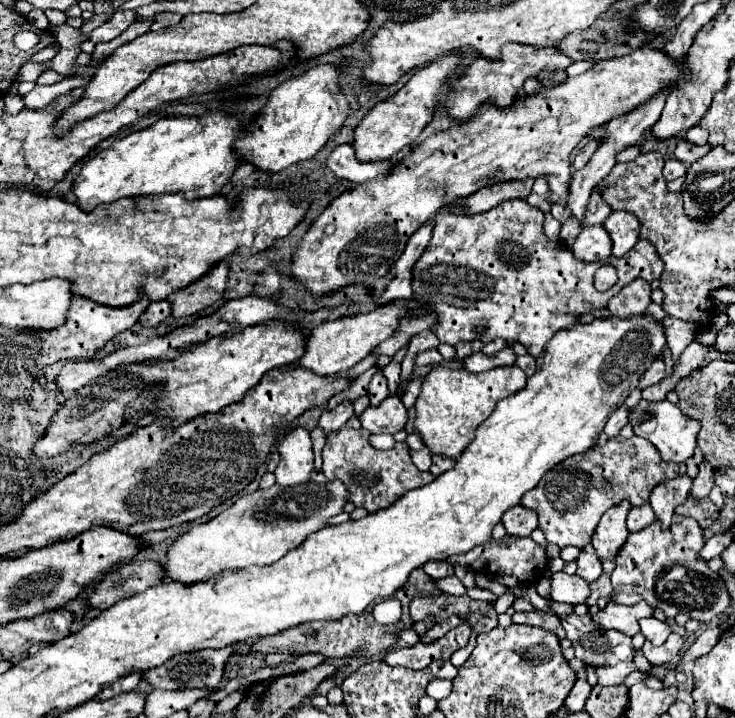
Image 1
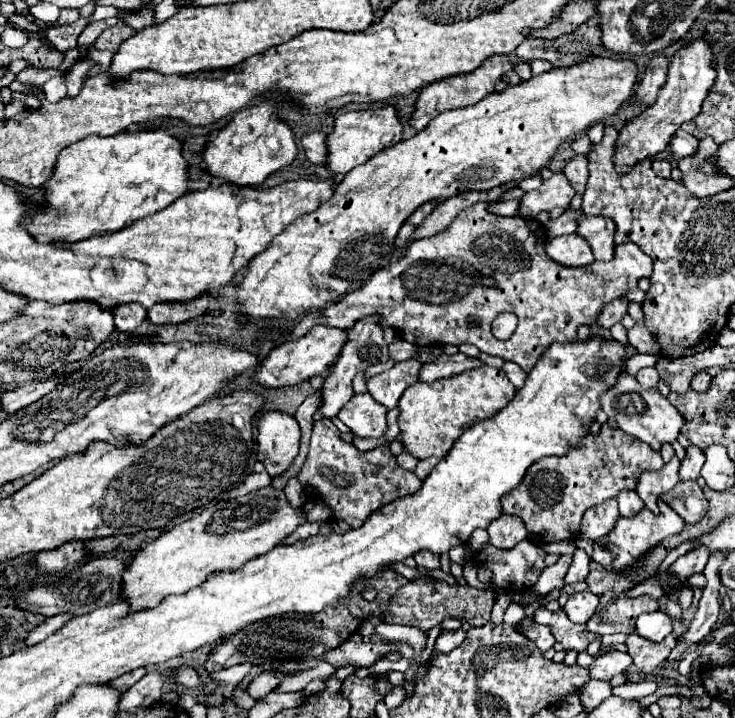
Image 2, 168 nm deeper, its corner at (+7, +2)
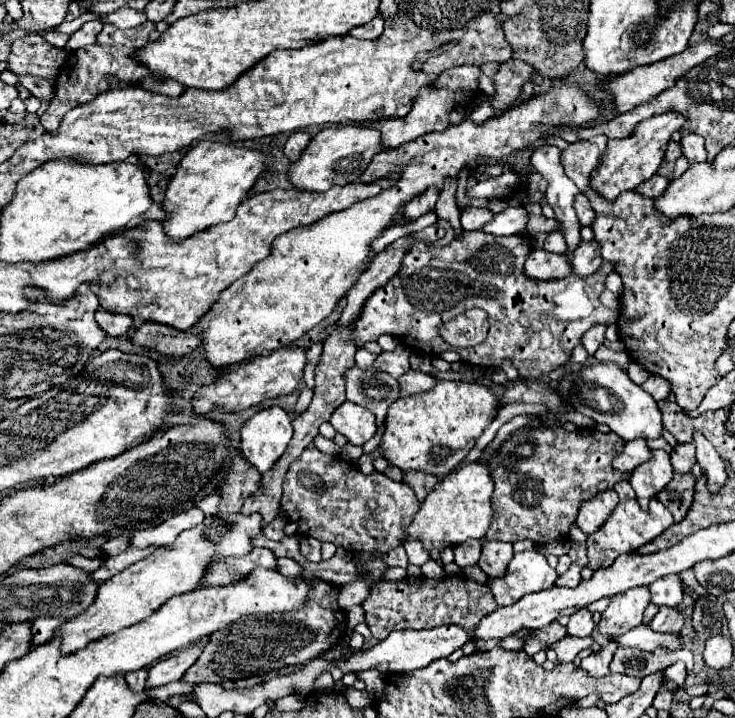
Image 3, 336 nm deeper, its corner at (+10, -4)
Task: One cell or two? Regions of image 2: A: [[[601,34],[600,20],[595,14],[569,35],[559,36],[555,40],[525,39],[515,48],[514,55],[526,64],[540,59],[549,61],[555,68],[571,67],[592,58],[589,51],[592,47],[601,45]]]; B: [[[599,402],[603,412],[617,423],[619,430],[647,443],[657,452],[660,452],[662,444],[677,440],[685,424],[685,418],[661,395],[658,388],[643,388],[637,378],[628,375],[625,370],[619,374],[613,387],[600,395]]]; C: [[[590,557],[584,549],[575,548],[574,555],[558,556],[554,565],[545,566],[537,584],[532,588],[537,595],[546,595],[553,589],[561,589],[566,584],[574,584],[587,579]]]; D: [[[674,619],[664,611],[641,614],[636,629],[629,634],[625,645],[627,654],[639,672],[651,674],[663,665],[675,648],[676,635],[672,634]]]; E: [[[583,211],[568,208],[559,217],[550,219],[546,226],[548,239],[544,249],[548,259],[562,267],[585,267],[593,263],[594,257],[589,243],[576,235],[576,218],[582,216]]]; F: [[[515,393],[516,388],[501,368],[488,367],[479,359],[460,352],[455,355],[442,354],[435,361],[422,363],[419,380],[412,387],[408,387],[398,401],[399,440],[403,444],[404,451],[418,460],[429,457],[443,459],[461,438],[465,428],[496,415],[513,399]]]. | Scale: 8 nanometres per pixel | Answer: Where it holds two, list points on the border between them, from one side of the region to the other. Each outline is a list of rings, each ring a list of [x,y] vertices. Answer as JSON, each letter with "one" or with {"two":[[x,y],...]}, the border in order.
{"A":"one","B":"one","C":{"two":[[572,555],[570,565],[563,578],[565,584]]},"D":{"two":[[634,631],[637,635],[654,641],[659,641],[669,633],[671,634]]},"E":{"two":[[575,233],[555,235],[548,238]]},"F":{"two":[[481,363],[475,368],[467,369],[451,376],[437,378],[430,382],[418,380]]}}

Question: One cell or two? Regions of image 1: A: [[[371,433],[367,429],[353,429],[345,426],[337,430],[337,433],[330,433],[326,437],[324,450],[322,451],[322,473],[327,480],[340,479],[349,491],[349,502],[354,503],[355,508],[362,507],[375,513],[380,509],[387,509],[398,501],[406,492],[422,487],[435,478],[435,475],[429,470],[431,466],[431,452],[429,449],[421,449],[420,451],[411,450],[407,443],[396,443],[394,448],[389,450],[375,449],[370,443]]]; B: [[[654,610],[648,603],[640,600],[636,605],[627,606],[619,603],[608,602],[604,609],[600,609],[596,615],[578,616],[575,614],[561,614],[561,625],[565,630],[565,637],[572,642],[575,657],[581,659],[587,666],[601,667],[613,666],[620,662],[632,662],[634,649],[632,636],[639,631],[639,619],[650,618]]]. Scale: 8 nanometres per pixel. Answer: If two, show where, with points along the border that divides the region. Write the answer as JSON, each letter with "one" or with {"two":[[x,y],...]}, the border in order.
{"A":{"two":[[410,449],[409,455],[411,460],[421,470],[429,470]]},"B":{"two":[[591,616],[603,628],[619,630],[631,638]]}}

